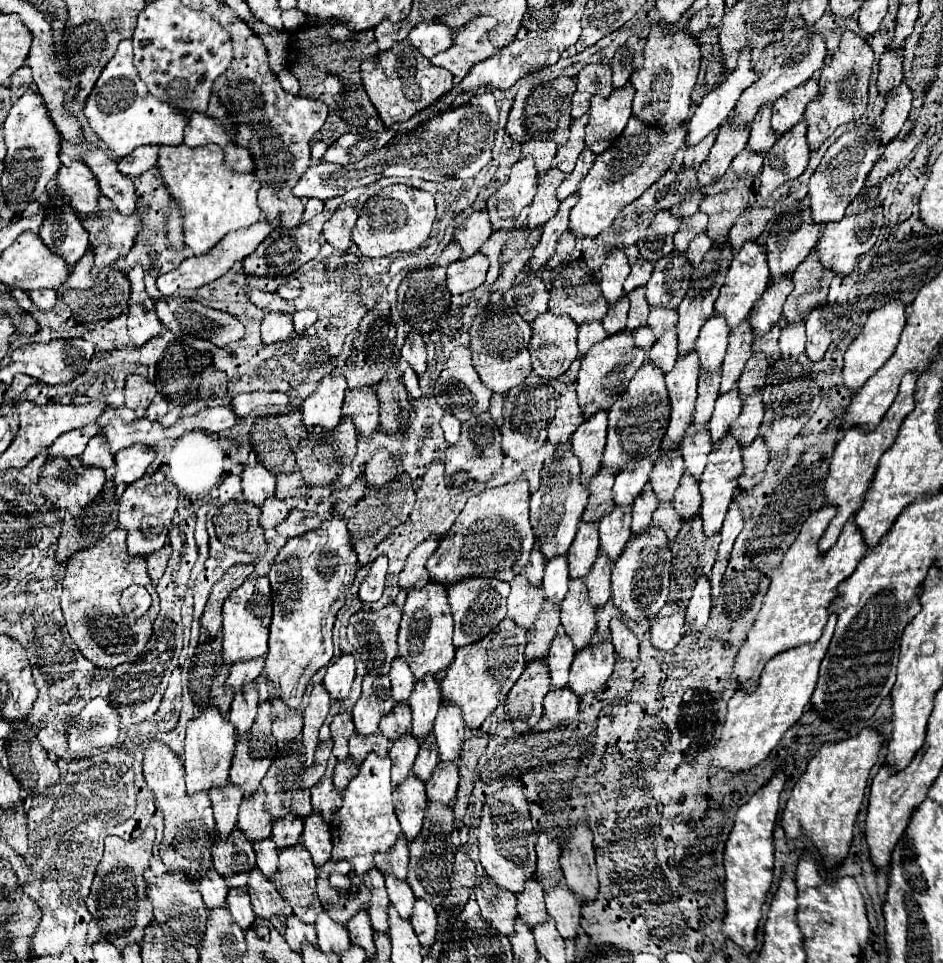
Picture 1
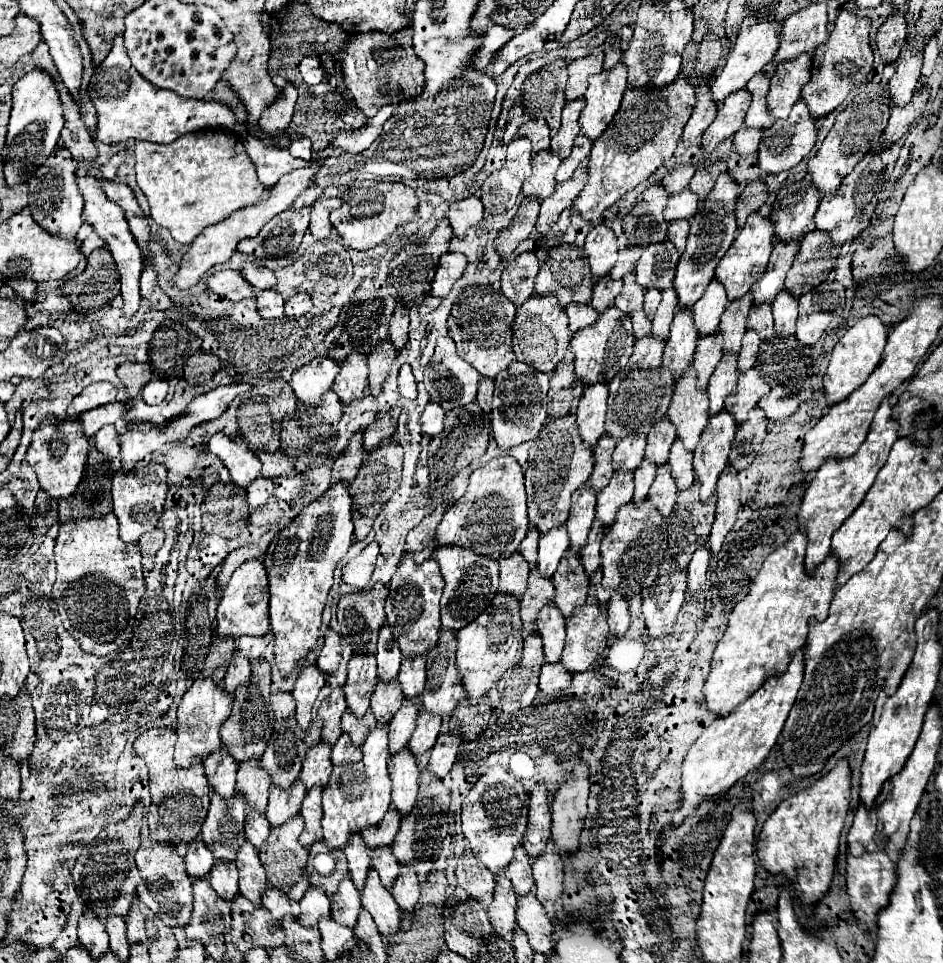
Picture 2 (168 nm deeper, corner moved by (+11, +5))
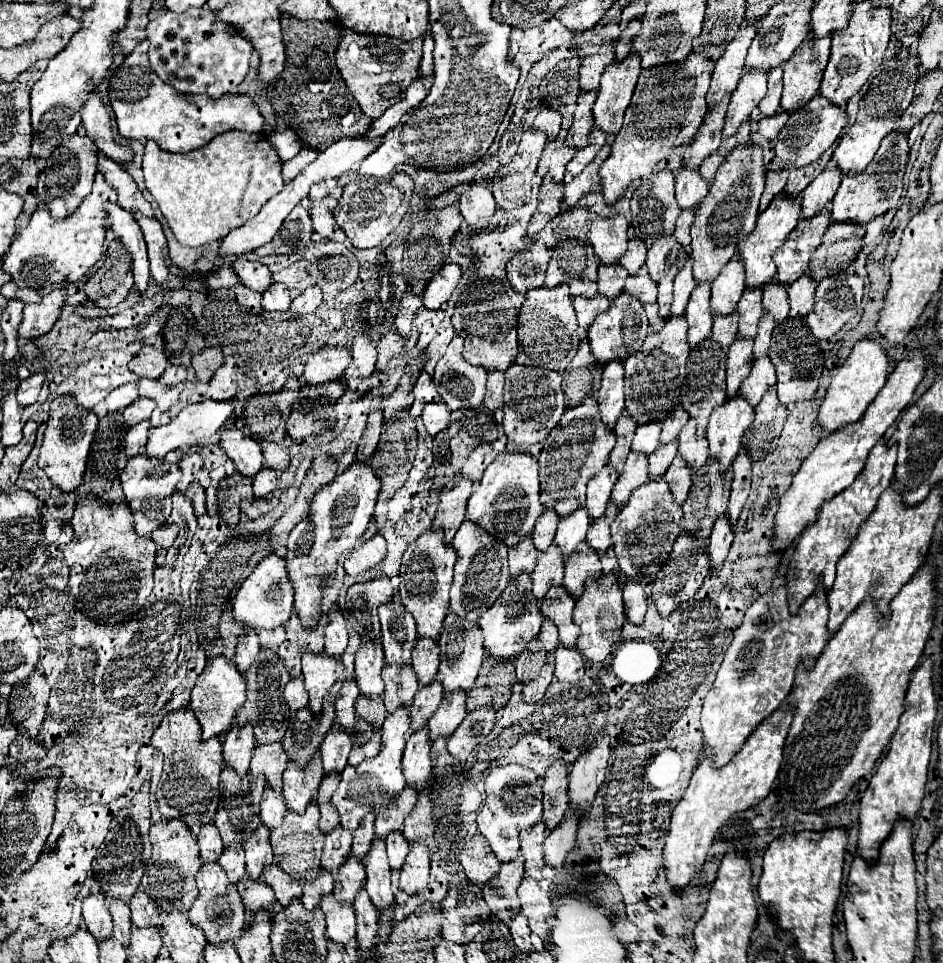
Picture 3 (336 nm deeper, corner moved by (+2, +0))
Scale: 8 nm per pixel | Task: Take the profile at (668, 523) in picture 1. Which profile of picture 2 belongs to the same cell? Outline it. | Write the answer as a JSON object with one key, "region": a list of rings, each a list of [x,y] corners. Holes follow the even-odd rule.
{"region":[[[668,463],[660,465],[658,473],[656,473],[656,479],[650,487],[648,501],[652,501],[652,505],[656,505],[656,509],[660,509],[660,513],[664,517],[668,517],[672,513],[676,497],[678,497],[678,489],[676,489],[674,479],[670,475],[670,467],[668,467]]]}

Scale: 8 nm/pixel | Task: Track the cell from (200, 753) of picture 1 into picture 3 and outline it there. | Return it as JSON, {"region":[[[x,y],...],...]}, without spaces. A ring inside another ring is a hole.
{"region":[[[215,658],[207,662],[205,670],[195,682],[195,688],[191,692],[189,708],[195,714],[195,718],[201,724],[203,740],[209,740],[213,736],[223,738],[225,732],[231,728],[231,720],[235,718],[235,712],[245,704],[245,676],[239,674],[237,666],[227,658]]]}

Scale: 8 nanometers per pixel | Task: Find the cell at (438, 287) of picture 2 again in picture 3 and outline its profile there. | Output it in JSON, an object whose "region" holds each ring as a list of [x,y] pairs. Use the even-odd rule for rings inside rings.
{"region":[[[445,264],[437,274],[435,278],[429,282],[425,294],[423,294],[423,304],[431,310],[439,308],[443,302],[447,302],[453,294],[453,290],[457,288],[459,280],[463,276],[463,270],[459,264]]]}

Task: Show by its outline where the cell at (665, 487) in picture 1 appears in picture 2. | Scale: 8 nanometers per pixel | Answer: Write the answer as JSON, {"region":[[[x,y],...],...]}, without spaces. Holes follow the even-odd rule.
{"region":[[[662,417],[658,423],[652,425],[648,433],[646,459],[656,461],[658,465],[664,465],[668,461],[668,453],[674,439],[676,439],[676,427],[670,423],[668,417]]]}

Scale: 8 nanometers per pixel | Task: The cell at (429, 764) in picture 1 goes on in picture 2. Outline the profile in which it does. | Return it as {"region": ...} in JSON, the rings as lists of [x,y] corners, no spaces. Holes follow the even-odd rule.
{"region":[[[426,711],[418,715],[418,725],[408,743],[408,747],[412,749],[416,759],[420,759],[426,751],[430,751],[434,747],[438,735],[440,735],[440,727],[442,727],[442,717],[430,715]]]}

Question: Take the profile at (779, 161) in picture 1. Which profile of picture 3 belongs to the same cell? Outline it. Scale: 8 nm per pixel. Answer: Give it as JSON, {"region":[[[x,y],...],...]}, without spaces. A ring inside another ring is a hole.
{"region":[[[815,96],[801,110],[789,114],[787,124],[783,126],[783,130],[777,136],[777,144],[775,144],[777,160],[789,162],[795,168],[803,168],[803,166],[815,162],[841,136],[845,124],[847,124],[845,110],[841,110],[839,106],[833,106],[823,96]]]}

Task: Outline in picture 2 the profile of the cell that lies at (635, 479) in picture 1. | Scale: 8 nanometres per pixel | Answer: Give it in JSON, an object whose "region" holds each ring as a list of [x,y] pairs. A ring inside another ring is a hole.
{"region":[[[630,435],[618,441],[614,455],[612,455],[612,465],[614,469],[626,467],[630,471],[634,471],[640,461],[644,459],[644,445],[646,445],[646,437],[644,435]]]}

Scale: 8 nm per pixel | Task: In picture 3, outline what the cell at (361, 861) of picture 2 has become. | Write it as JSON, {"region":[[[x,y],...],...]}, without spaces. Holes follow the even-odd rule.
{"region":[[[367,814],[361,820],[361,826],[353,832],[353,856],[359,858],[359,862],[365,862],[367,852],[375,840],[375,832],[373,832],[373,822],[375,822],[375,814]]]}

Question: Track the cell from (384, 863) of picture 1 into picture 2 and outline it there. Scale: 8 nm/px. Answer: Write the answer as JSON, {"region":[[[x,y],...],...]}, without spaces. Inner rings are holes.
{"region":[[[390,807],[390,809],[386,811],[384,819],[382,819],[378,825],[364,827],[364,829],[360,831],[360,835],[364,837],[364,841],[366,841],[368,847],[380,847],[380,845],[392,843],[394,835],[398,833],[400,819],[402,819],[402,815],[396,811],[396,807]]]}

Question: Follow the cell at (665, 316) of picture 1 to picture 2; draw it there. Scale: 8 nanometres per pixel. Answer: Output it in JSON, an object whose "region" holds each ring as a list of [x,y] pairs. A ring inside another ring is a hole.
{"region":[[[646,289],[646,297],[644,297],[644,311],[648,313],[648,319],[652,319],[652,315],[656,313],[656,307],[660,303],[662,295],[658,289]]]}

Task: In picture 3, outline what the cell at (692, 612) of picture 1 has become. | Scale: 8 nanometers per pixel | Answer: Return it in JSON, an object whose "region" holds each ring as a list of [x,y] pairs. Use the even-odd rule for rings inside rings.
{"region":[[[721,516],[721,518],[717,518],[717,522],[713,526],[713,532],[709,536],[709,548],[707,548],[713,570],[719,570],[723,566],[723,560],[727,558],[731,542],[733,542],[733,530],[729,526],[727,516]]]}

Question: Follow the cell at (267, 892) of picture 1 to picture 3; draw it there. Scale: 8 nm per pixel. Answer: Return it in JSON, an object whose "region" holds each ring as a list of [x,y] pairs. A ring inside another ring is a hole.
{"region":[[[259,826],[253,836],[245,842],[245,854],[247,854],[247,874],[251,878],[261,880],[261,874],[267,866],[273,864],[273,850],[269,844],[269,830],[265,826]]]}

